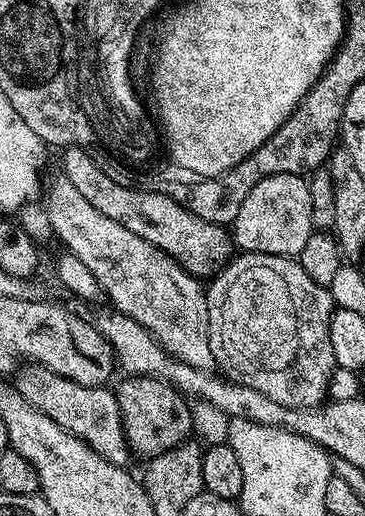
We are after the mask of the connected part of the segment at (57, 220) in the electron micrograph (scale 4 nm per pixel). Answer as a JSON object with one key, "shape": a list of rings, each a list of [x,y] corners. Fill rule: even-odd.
{"shape":[[[57,177],[45,186],[44,208],[53,236],[66,244],[65,252],[76,255],[88,266],[117,312],[136,319],[176,360],[188,363],[188,367],[213,370],[216,364],[209,347],[208,303],[203,282],[156,245],[96,211],[67,177]]]}

